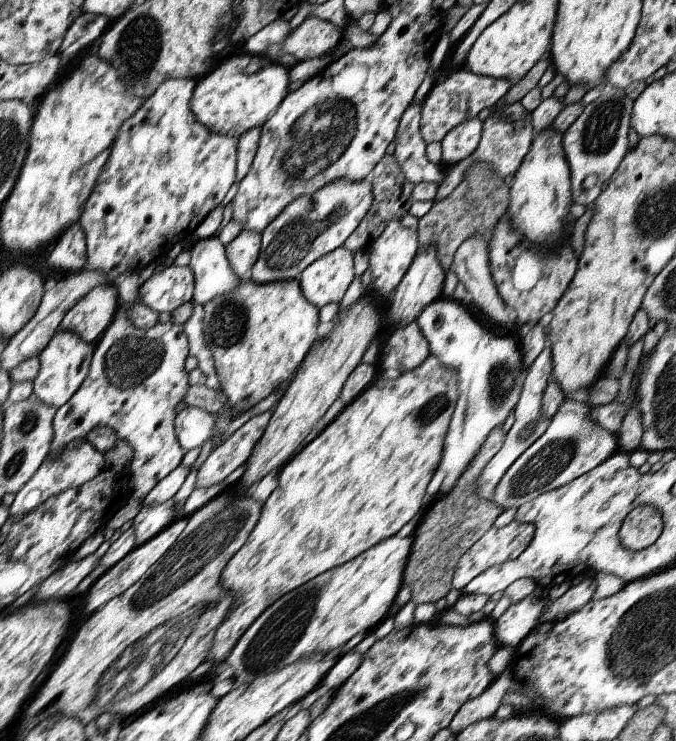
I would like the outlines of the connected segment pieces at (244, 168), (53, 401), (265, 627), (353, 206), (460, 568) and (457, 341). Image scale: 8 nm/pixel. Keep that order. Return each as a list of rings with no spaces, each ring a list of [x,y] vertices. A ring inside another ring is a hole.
[[[252,127],[243,132],[237,139],[237,175],[234,184],[230,187],[230,190],[226,193],[224,200],[220,204],[223,208],[233,200],[240,181],[249,173],[249,168],[252,166],[259,145],[260,135],[261,128]]]
[[[58,331],[39,354],[39,371],[33,380],[33,393],[46,404],[59,409],[72,398],[86,378],[91,365],[94,343],[82,340],[78,333]]]
[[[428,504],[421,506],[419,513],[404,524],[394,536],[386,537],[352,560],[315,576],[268,606],[254,620],[250,628],[246,629],[246,632],[236,641],[230,654],[226,656],[225,661],[234,668],[235,673],[232,676],[234,687],[248,684],[257,676],[276,672],[290,663],[299,661],[302,657],[316,653],[339,652],[358,632],[362,630],[369,632],[384,620],[386,612],[394,604],[394,598],[403,584],[403,572],[414,544],[415,530],[426,517],[428,510]]]
[[[342,177],[322,185],[311,195],[290,201],[261,232],[261,249],[251,268],[250,279],[257,283],[298,279],[315,260],[343,246],[372,203],[373,184],[370,177],[361,181]]]
[[[514,519],[511,523],[502,528],[492,527],[476,544],[464,551],[457,562],[451,588],[462,591],[463,588],[481,572],[488,570],[491,566],[502,564],[510,559],[515,559],[528,548],[533,539],[535,526],[530,523],[521,523]]]
[[[440,296],[427,304],[417,316],[418,326],[429,344],[429,351],[437,356],[442,364],[455,368],[458,371],[459,397],[451,416],[449,429],[444,441],[442,458],[436,472],[433,474],[430,484],[440,486],[435,499],[448,494],[453,486],[460,480],[463,472],[473,462],[479,448],[485,443],[493,428],[504,426],[508,414],[515,409],[521,397],[521,386],[514,384],[516,376],[520,376],[522,369],[522,351],[519,342],[500,335],[497,331],[488,327],[479,318],[476,318],[467,308],[466,302],[455,300],[452,297]]]

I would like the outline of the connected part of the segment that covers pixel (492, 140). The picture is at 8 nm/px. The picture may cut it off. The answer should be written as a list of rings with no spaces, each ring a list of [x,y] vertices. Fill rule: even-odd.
[[[502,100],[498,101],[490,107],[490,114],[483,121],[483,131],[476,150],[460,162],[444,167],[445,177],[437,188],[435,199],[438,201],[445,199],[459,185],[459,182],[462,182],[464,171],[468,166],[478,161],[490,163],[493,169],[503,178],[508,174],[515,174],[529,151],[533,137],[531,113],[522,106],[521,101],[512,104],[505,103]]]

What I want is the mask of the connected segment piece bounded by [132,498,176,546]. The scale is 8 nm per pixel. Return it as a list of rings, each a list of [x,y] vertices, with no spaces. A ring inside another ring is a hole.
[[[173,498],[167,500],[163,505],[151,507],[142,507],[141,511],[133,518],[135,528],[136,546],[148,542],[153,536],[156,536],[162,529],[176,520],[174,516]]]

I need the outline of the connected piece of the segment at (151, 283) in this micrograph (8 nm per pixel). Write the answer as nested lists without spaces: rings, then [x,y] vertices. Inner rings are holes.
[[[172,263],[147,279],[139,288],[139,296],[142,304],[159,314],[172,312],[181,304],[192,301],[194,291],[193,270]]]

